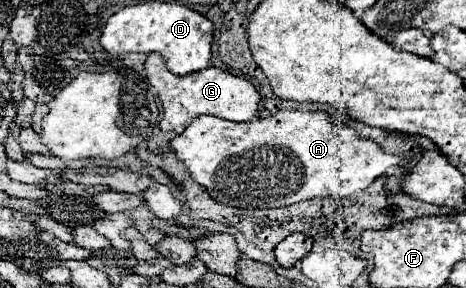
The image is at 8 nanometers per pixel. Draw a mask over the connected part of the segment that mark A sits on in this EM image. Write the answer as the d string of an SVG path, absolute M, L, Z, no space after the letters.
M279 111L265 119L249 123L231 123L213 115L197 117L191 125L171 141L171 149L191 171L193 179L203 185L215 201L243 209L275 209L307 201L313 197L349 197L369 187L389 167L399 163L399 157L387 153L375 141L361 137L353 127L339 127L327 111Z

